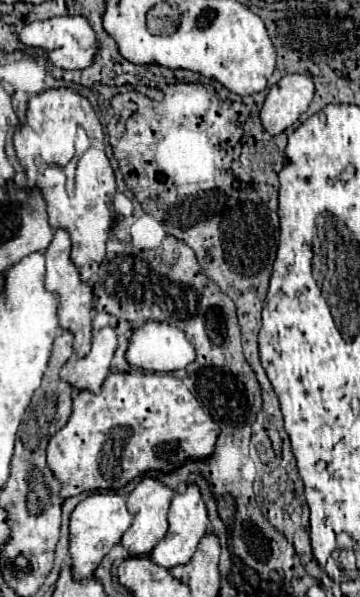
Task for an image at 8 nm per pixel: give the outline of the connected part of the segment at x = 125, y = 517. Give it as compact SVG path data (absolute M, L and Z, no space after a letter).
M92 493L78 503L70 515L70 567L74 579L86 579L100 565L104 555L120 541L124 531L130 527L132 515L126 509L126 499L116 493Z

